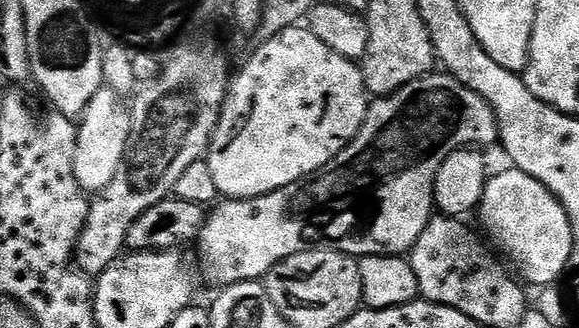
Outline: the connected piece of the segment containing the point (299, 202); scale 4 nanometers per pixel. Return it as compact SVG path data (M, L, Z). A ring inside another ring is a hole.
M436 71L427 77L419 77L414 83L402 87L396 93L391 93L389 97L375 98L368 106L368 114L358 131L358 135L334 160L326 163L326 167L322 167L318 171L311 173L310 176L290 183L278 191L270 191L265 197L241 197L239 199L221 200L205 216L204 226L201 227L198 238L200 253L204 256L204 273L210 280L217 281L217 286L223 287L225 285L233 285L239 281L260 281L275 265L282 263L282 259L286 259L290 255L298 255L307 249L333 249L334 251L348 253L351 257L357 259L362 257L390 257L393 255L407 254L414 247L418 235L422 235L422 231L434 216L434 198L432 192L434 191L434 183L436 182L436 176L442 167L442 163L449 155L459 149L485 147L484 145L495 146L499 136L500 132L496 126L494 111L490 107L490 103L486 99L482 99L482 95L470 91L470 87L458 83L444 71Z

